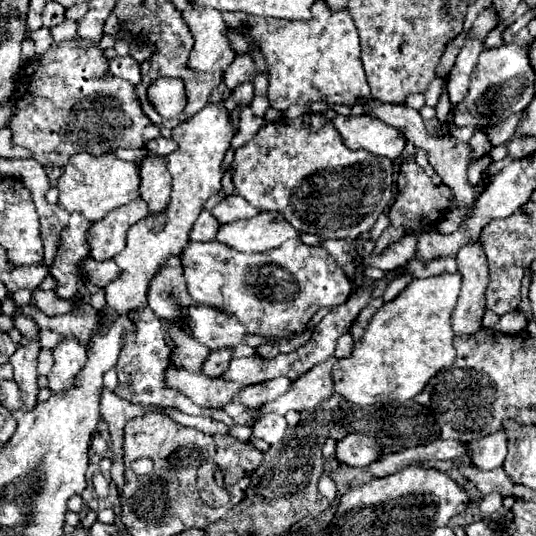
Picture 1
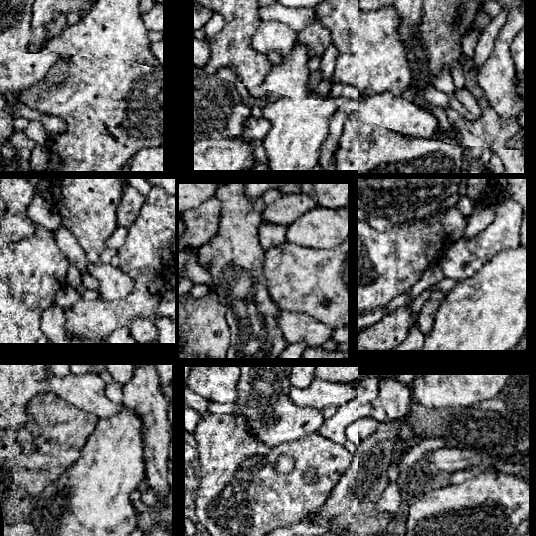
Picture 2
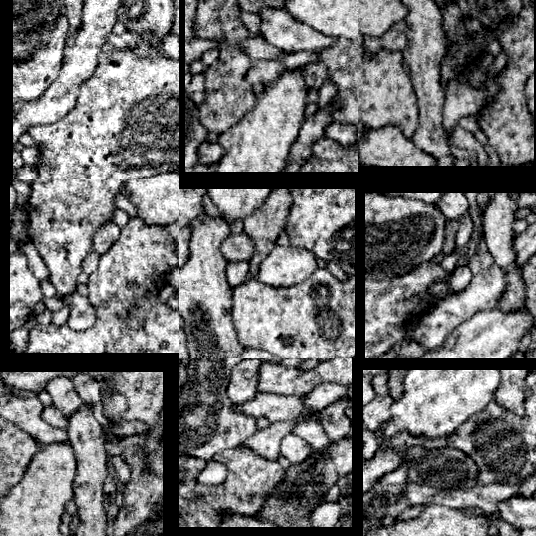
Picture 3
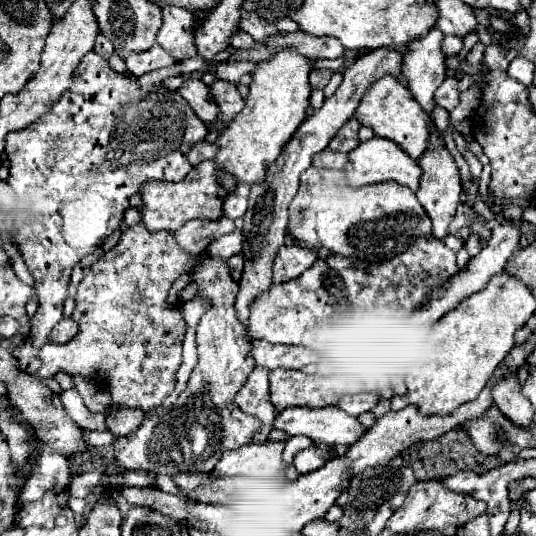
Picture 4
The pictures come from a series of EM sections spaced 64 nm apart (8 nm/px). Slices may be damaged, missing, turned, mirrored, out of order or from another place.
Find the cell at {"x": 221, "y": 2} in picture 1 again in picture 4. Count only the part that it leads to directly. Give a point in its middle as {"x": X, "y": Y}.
{"x": 388, "y": 13}

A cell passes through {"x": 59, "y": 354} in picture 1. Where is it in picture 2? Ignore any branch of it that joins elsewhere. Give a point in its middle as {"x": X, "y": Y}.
{"x": 141, "y": 394}

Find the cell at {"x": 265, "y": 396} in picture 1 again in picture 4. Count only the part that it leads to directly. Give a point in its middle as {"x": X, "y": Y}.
{"x": 364, "y": 402}

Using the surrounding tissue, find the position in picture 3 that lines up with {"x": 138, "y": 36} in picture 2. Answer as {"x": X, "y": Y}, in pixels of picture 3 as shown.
{"x": 169, "y": 71}

